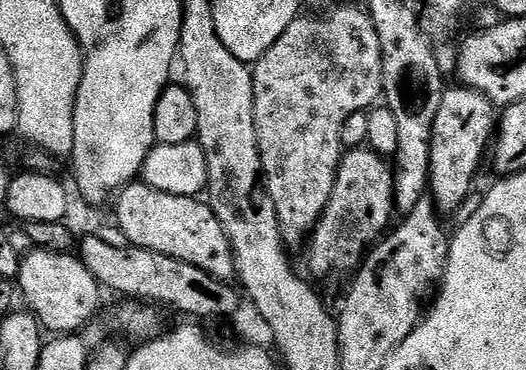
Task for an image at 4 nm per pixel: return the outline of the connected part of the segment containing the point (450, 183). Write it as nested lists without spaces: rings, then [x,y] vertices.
[[[453,84],[448,87],[439,100],[439,113],[435,115],[435,124],[431,132],[431,164],[429,165],[429,189],[433,204],[437,208],[438,215],[451,216],[467,196],[474,193],[473,181],[477,178],[477,169],[481,166],[481,157],[486,157],[491,146],[491,139],[495,134],[495,107],[492,100],[486,94],[480,94],[478,90],[472,90],[470,86]]]

